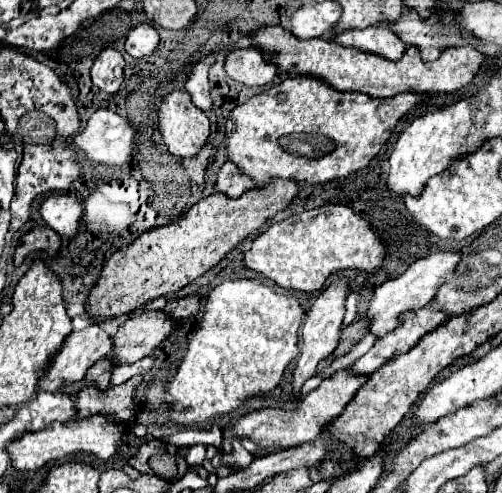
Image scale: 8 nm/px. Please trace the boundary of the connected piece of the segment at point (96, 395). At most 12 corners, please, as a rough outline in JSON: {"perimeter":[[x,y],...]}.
{"perimeter":[[141,375],[119,387],[83,387],[75,419],[115,415],[135,419],[135,387]]}

